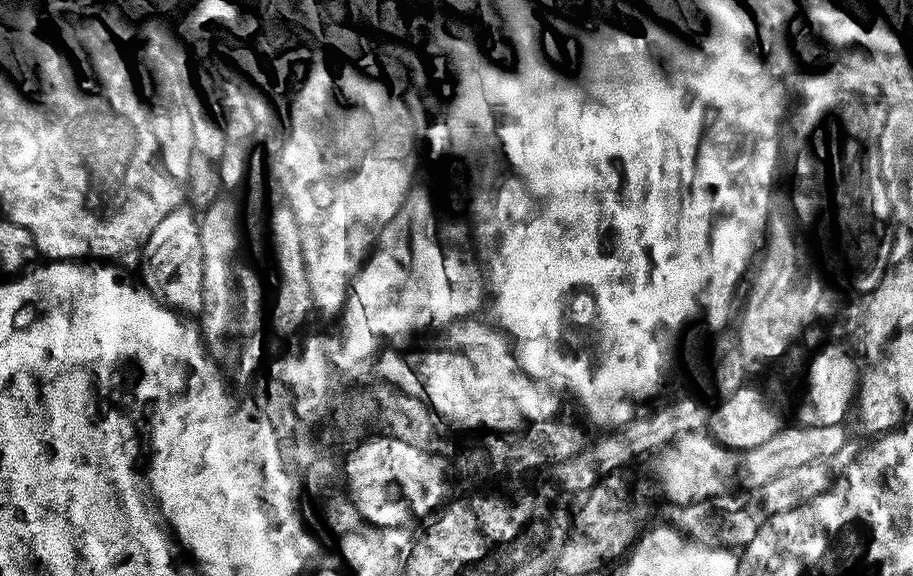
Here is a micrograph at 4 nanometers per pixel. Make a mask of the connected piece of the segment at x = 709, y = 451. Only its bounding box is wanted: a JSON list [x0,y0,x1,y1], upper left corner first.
[655,430,741,504]

